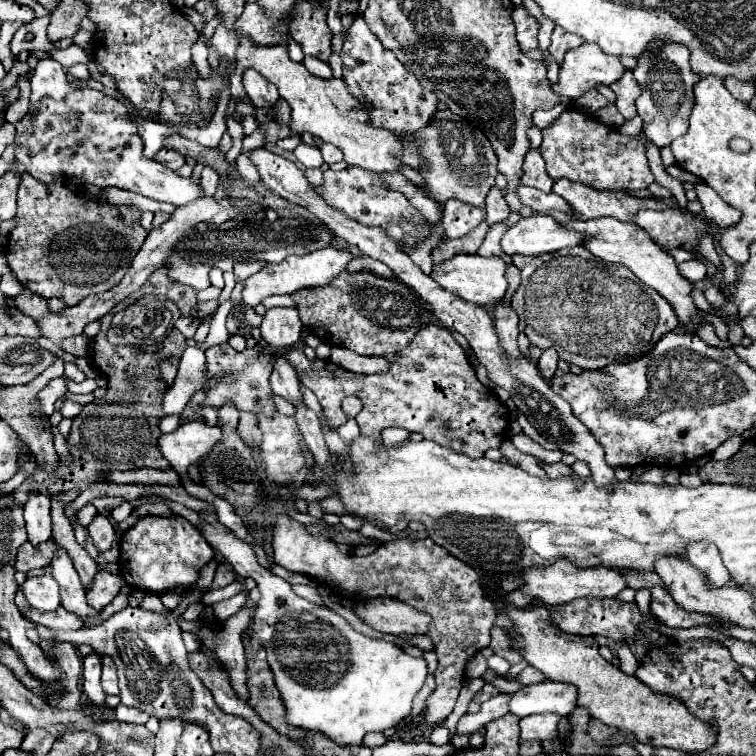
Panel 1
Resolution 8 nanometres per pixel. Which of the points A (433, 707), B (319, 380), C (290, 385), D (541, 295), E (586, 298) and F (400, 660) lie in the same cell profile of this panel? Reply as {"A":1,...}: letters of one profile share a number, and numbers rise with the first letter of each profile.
{"A":1,"B":2,"C":3,"D":4,"E":4,"F":5}

